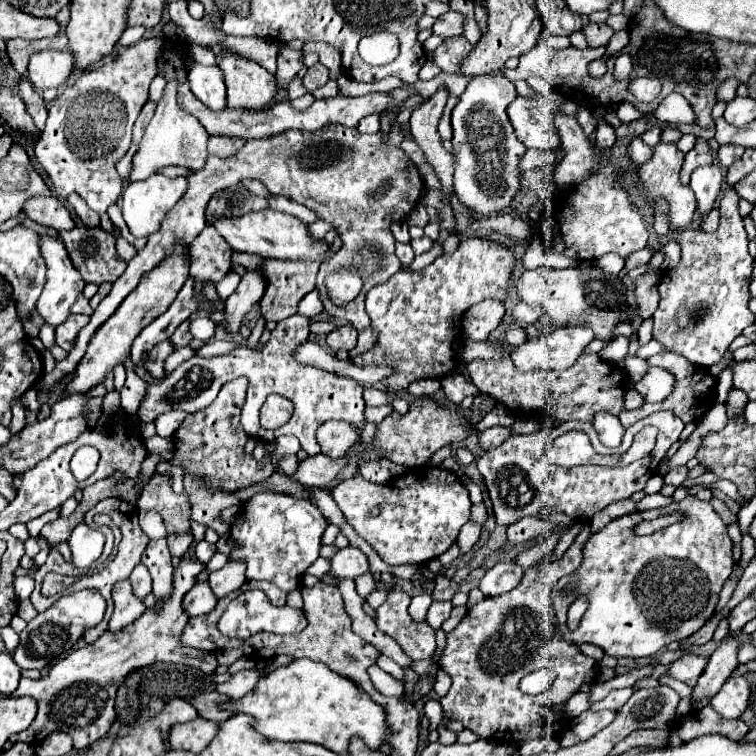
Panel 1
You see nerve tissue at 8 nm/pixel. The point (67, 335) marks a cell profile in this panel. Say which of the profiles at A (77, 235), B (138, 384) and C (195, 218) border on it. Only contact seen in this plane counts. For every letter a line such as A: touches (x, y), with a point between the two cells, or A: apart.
A: apart
B: apart
C: touches (77, 334)

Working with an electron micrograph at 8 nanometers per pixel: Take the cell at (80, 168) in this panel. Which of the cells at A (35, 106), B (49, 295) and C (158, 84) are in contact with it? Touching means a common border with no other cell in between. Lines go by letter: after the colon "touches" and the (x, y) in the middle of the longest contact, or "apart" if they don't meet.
A: touches (46, 118)
B: apart
C: touches (149, 87)

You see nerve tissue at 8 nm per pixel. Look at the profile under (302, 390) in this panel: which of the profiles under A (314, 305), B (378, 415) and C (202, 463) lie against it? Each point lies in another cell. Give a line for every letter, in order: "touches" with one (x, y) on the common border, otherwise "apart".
A: touches (304, 315)
B: touches (366, 418)
C: touches (240, 406)

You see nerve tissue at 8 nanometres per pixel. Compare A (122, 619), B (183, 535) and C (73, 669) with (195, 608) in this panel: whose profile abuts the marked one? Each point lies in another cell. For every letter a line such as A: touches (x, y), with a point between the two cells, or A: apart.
A: apart
B: apart
C: touches (182, 600)

